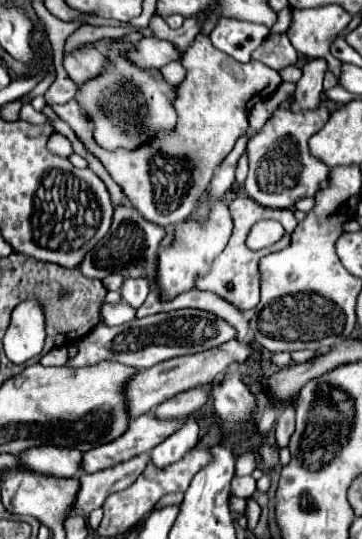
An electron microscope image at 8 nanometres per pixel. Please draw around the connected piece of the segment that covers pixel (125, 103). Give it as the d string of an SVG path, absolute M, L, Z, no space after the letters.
M127 42L107 46L105 56L111 60L111 66L101 76L85 82L75 98L95 124L95 140L107 150L115 150L117 146L137 148L139 144L155 138L159 132L169 132L177 122L177 114L171 104L175 88L167 84L157 70L139 70L129 64L123 58L123 52L129 48L133 48L133 44Z

